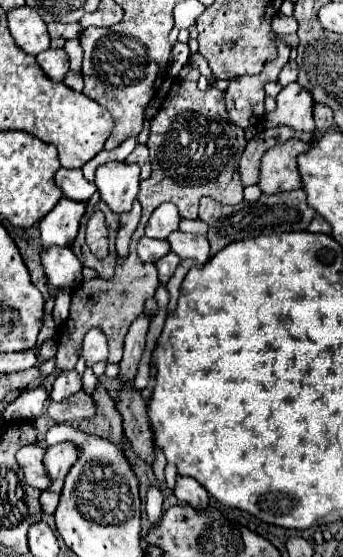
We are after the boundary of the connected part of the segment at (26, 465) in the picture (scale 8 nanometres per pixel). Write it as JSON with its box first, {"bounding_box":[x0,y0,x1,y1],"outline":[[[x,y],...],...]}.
{"bounding_box":[16,445,50,491],"outline":[[[26,445],[18,451],[16,459],[18,459],[18,465],[22,467],[22,471],[26,475],[26,483],[30,483],[32,487],[36,487],[40,491],[50,489],[50,477],[48,477],[48,471],[46,471],[44,463],[42,463],[44,447]]]}

